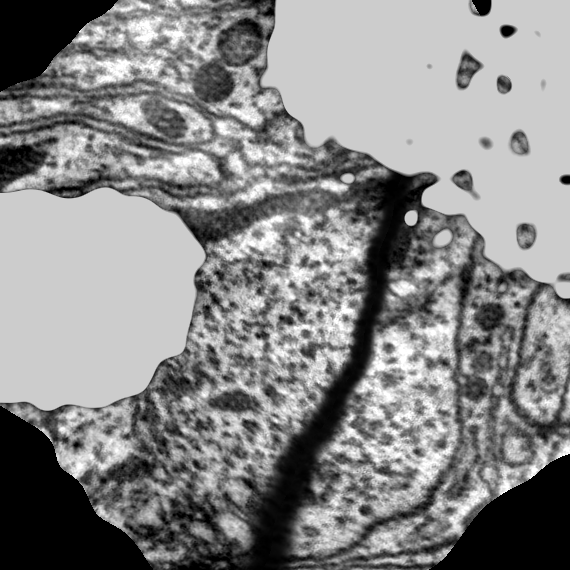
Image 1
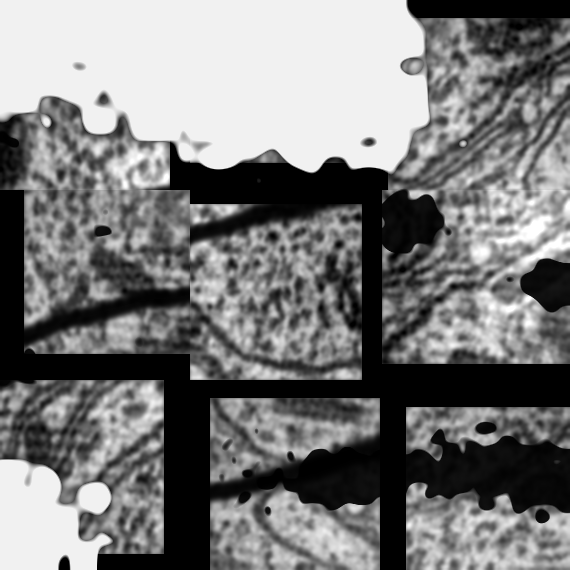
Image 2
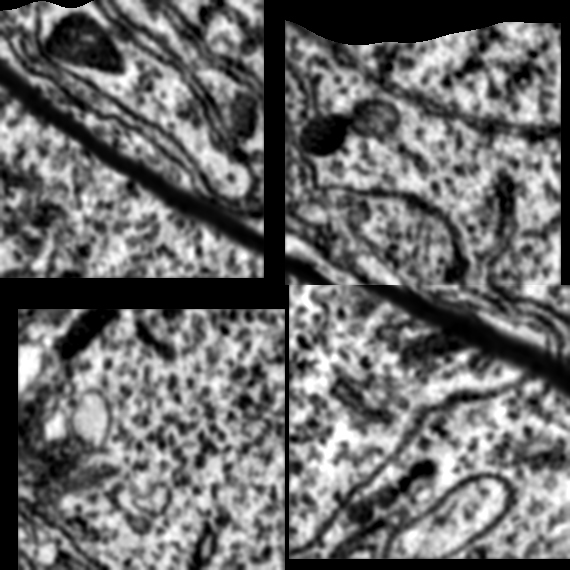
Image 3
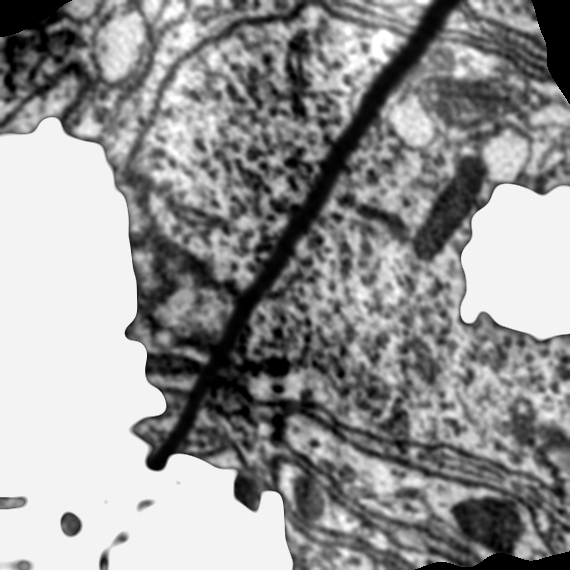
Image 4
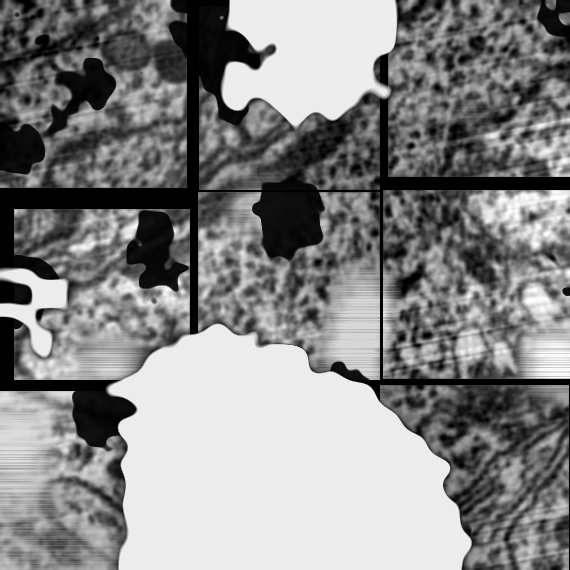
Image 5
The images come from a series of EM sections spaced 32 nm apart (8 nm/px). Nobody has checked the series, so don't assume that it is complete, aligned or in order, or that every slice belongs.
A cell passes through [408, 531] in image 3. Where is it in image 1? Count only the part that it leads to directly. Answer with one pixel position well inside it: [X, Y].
[549, 351]

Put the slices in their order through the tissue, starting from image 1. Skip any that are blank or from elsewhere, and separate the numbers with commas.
1, 5, 3, 2, 4

